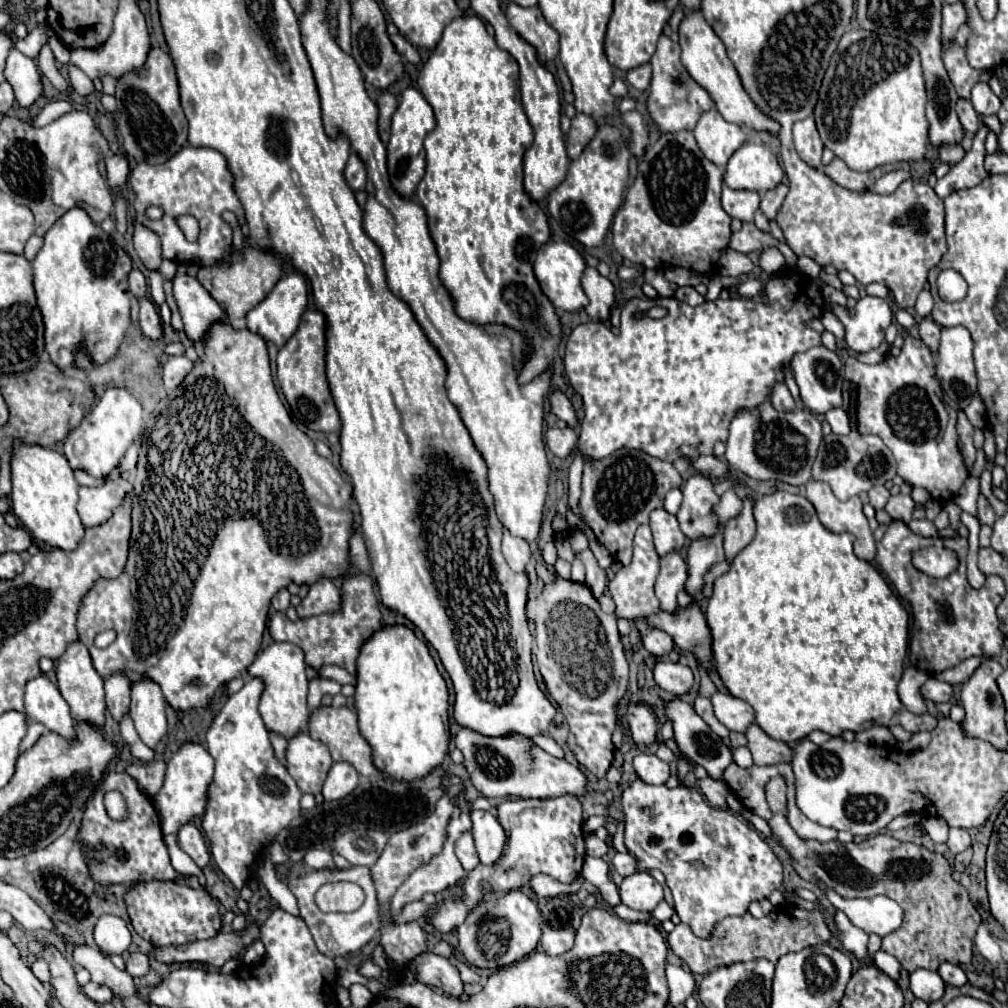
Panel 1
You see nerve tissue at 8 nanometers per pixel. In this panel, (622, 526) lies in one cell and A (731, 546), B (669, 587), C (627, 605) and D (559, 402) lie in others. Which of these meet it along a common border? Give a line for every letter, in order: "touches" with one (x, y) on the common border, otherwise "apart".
A: apart
B: apart
C: touches (632, 543)
D: apart

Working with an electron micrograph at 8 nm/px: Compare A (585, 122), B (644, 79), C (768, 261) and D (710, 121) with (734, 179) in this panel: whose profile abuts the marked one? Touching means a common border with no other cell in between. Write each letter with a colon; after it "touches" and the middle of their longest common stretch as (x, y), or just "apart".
A: apart
B: apart
C: apart
D: touches (734, 152)

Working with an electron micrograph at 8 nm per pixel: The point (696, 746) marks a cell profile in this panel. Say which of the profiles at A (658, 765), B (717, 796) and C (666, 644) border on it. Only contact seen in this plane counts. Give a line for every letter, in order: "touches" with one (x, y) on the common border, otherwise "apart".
A: apart
B: touches (715, 780)
C: apart

